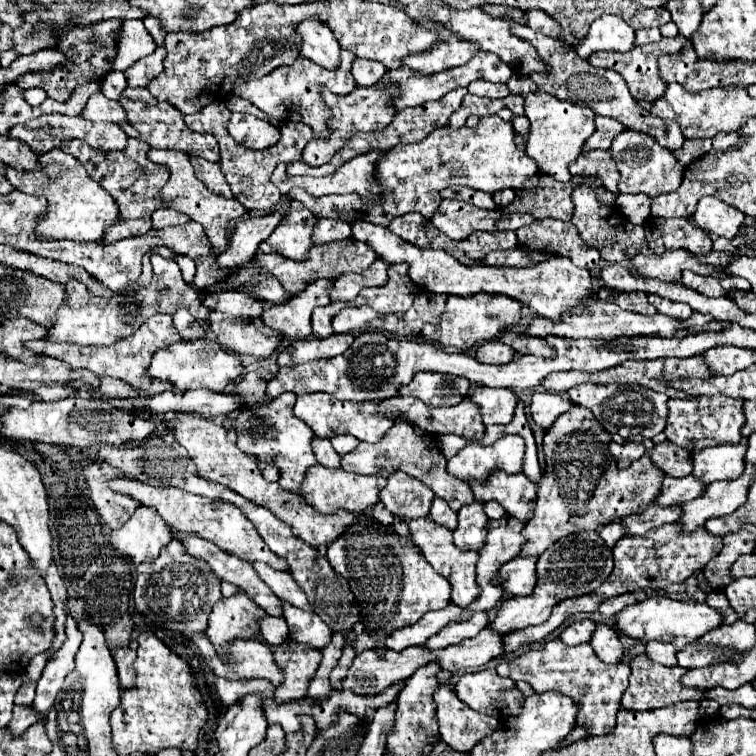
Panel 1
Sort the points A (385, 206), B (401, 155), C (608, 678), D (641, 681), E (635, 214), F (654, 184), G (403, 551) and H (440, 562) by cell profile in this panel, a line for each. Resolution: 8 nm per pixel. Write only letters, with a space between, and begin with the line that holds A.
A B
C
D
E
F
G
H

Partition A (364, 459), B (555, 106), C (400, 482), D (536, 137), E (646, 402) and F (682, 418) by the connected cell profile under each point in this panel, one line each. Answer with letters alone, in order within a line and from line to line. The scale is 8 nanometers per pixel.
A
B D
C
E
F

